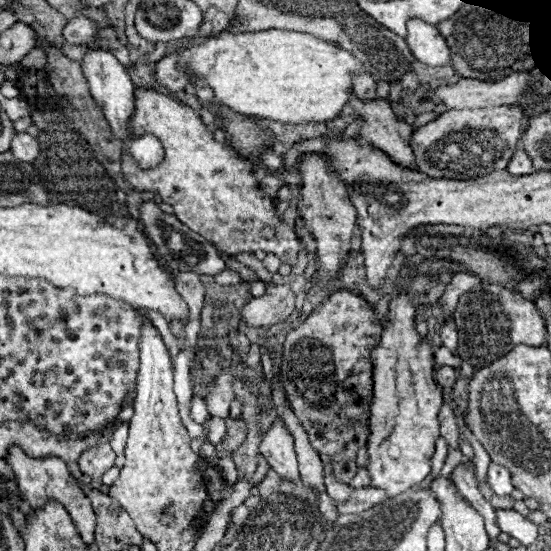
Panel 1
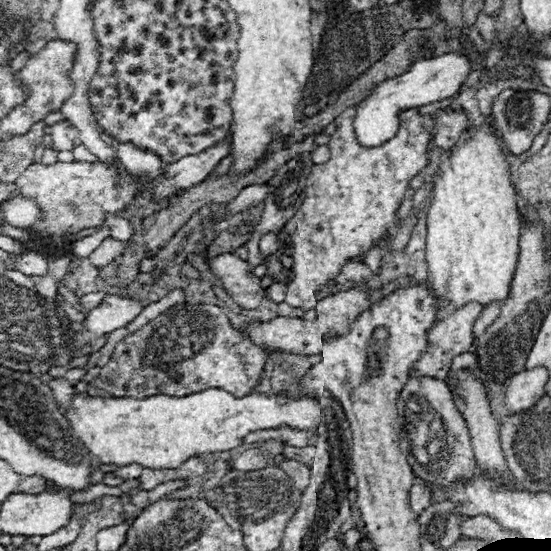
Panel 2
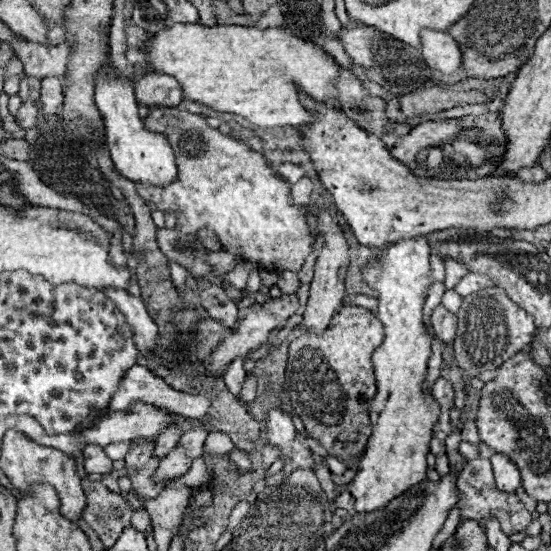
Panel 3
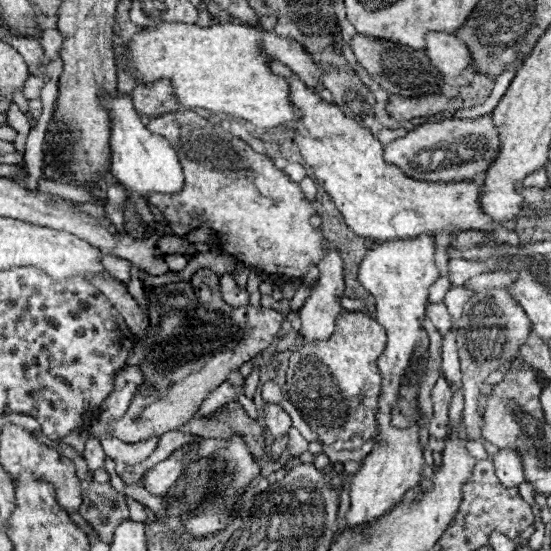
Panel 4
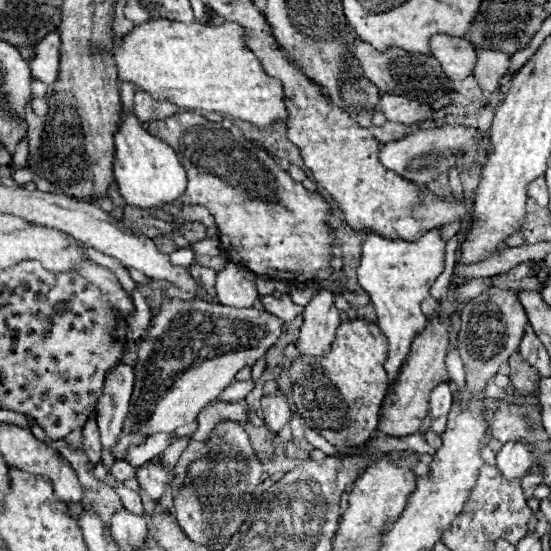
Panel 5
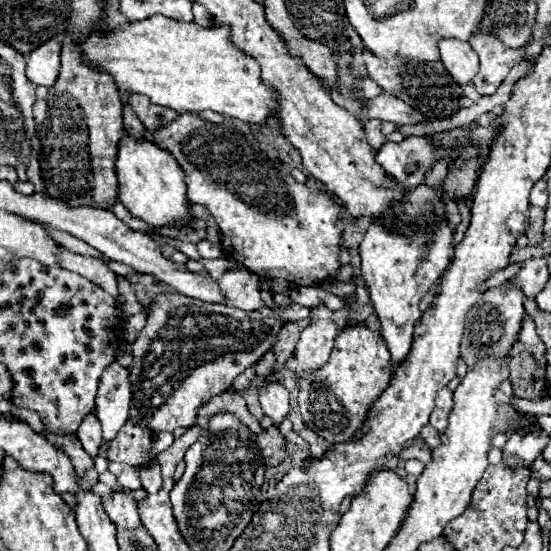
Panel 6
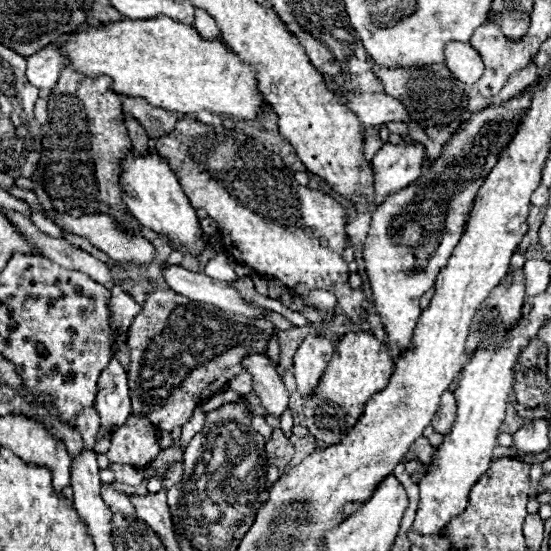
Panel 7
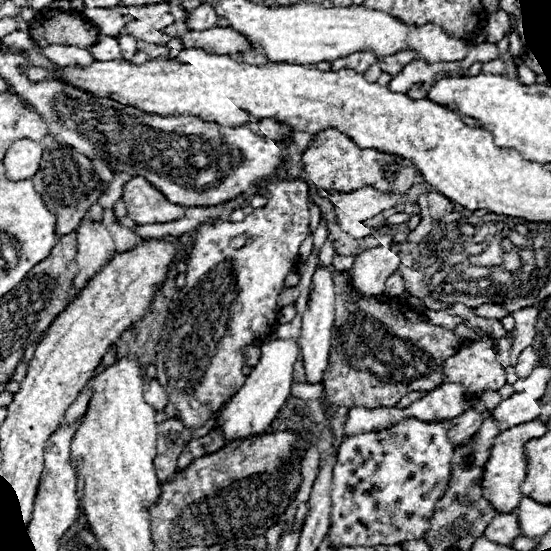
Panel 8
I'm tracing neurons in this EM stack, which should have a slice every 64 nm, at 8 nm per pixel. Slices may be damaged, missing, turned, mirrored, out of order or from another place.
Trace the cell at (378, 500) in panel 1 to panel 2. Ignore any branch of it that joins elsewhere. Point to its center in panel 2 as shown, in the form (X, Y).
(61, 393)

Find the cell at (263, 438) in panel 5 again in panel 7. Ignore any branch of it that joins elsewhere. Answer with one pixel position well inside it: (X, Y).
(279, 450)

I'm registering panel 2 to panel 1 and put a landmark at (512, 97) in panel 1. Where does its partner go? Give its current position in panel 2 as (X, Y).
(487, 474)

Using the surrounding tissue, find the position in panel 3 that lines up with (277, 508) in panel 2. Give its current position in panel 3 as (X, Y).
(498, 309)

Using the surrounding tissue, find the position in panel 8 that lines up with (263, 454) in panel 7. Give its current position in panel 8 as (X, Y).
(444, 229)

